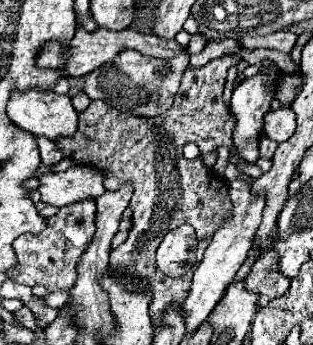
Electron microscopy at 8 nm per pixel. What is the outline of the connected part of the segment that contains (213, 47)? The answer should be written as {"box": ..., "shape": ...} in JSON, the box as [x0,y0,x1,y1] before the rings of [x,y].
{"box":[190,40,240,68],"shape":[[[228,40],[228,42],[208,42],[206,48],[200,52],[200,54],[194,54],[190,56],[190,66],[192,68],[200,68],[200,66],[206,66],[210,60],[214,58],[220,58],[220,56],[234,53],[234,50],[238,50],[240,44],[234,42],[234,40]]]}

